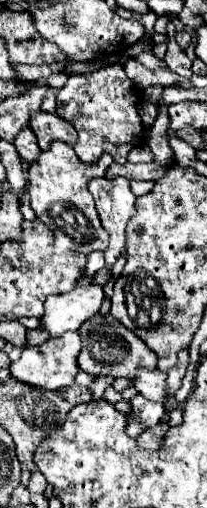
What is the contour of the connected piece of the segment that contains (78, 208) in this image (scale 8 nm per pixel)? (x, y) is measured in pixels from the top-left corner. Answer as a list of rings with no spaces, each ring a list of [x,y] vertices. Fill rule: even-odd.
[[[53,141],[49,151],[43,151],[37,163],[31,163],[27,181],[29,181],[29,197],[31,207],[37,213],[37,219],[49,225],[55,235],[55,247],[59,251],[75,251],[89,255],[93,251],[105,251],[109,245],[107,231],[103,229],[93,197],[87,189],[93,177],[105,175],[109,161],[99,159],[97,163],[81,163],[73,147],[63,141]]]

